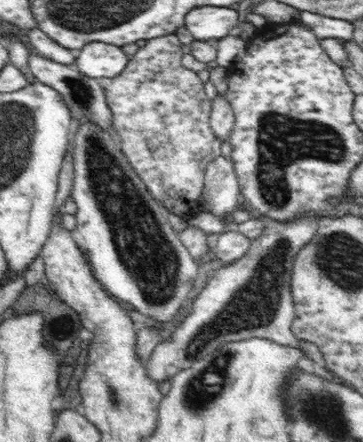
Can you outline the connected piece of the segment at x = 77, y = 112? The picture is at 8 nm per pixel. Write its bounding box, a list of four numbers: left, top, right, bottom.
[29,54,113,128]

